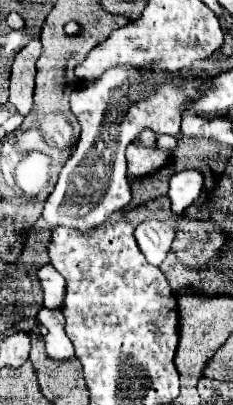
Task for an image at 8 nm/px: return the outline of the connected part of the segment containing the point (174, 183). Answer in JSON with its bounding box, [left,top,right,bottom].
[170,169,204,213]

